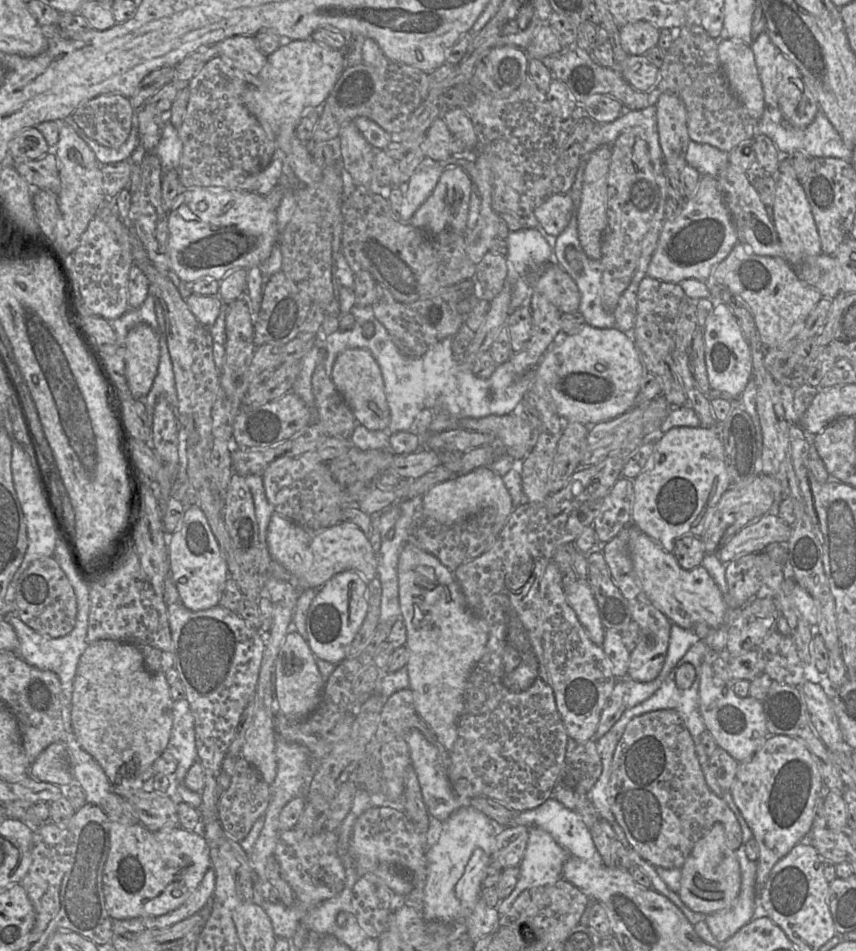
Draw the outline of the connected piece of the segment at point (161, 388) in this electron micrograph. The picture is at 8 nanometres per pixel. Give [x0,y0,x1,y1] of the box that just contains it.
[136,333,178,418]

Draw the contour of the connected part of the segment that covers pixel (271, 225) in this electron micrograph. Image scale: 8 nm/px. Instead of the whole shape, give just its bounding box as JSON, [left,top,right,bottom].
[168,187,278,284]

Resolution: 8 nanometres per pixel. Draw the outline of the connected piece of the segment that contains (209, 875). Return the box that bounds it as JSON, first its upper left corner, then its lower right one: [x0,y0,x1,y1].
[155,868,215,928]

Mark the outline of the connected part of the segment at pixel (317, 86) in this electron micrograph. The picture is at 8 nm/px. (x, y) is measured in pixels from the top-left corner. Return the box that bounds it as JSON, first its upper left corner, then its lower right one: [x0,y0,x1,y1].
[243,39,345,140]

